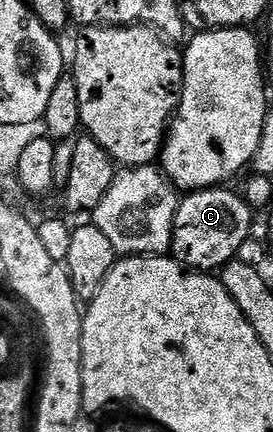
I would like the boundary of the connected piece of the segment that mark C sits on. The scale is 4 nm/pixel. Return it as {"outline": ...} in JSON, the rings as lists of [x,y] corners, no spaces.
{"outline":[[[226,186],[207,187],[204,191],[193,191],[184,194],[176,209],[175,224],[172,229],[172,243],[170,254],[177,262],[182,263],[184,268],[195,273],[215,273],[222,269],[226,263],[231,262],[240,254],[239,250],[247,243],[251,235],[251,215],[253,208],[247,204],[238,190],[227,191]]]}

